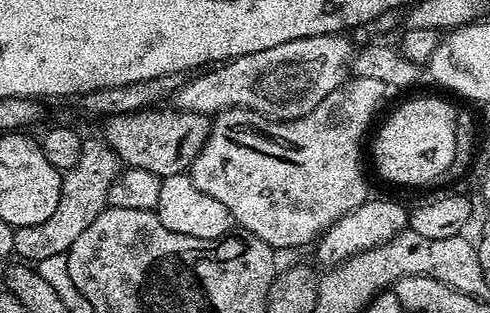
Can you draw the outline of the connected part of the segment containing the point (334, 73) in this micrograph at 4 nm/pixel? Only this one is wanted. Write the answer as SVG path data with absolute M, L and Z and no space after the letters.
M342 34L296 38L292 42L280 42L280 46L268 46L268 50L236 56L219 63L212 72L203 71L198 74L203 76L187 79L173 95L173 107L179 112L207 114L247 108L272 120L299 120L301 116L311 115L332 90L346 83L352 64L352 47L346 38Z

